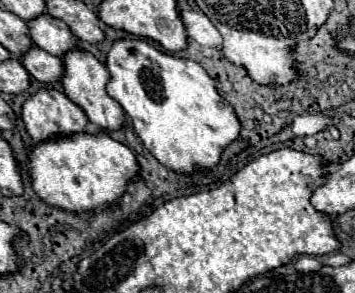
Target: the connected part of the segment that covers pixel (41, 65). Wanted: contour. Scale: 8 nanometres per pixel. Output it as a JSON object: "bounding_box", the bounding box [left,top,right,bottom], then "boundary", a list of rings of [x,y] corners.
{"bounding_box":[21,48,63,84],"boundary":[[[31,48],[29,54],[21,58],[21,64],[29,70],[29,74],[41,82],[41,84],[53,84],[59,82],[63,76],[63,60],[59,56],[53,56],[41,48]]]}

